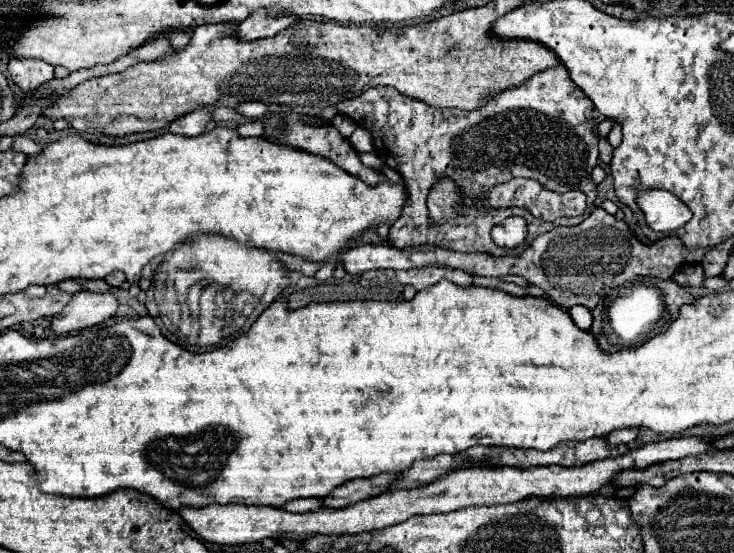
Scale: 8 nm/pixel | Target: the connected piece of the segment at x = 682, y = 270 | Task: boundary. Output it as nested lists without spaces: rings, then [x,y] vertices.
[[[691,263],[680,266],[672,278],[682,286],[701,287],[706,276],[700,263]]]

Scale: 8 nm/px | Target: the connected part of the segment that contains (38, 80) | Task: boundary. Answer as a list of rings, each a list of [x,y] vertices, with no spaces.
[[[10,58],[8,74],[20,90],[32,92],[54,78],[54,66],[36,58]]]

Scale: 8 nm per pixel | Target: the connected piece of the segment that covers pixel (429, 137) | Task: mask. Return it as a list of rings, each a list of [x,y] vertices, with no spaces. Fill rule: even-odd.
[[[554,66],[554,68],[546,68],[546,70],[538,72],[526,84],[512,88],[512,90],[504,90],[502,94],[492,98],[486,106],[472,110],[472,112],[456,110],[456,108],[428,106],[420,100],[402,96],[394,88],[384,88],[384,86],[368,88],[358,98],[342,100],[336,104],[336,110],[340,114],[348,116],[350,120],[354,120],[356,126],[366,128],[372,134],[374,152],[378,156],[382,154],[384,162],[388,166],[396,168],[400,172],[400,176],[404,178],[408,198],[404,202],[402,216],[392,224],[390,234],[388,234],[388,242],[394,248],[422,246],[422,242],[424,242],[424,244],[432,244],[432,246],[448,248],[448,250],[456,250],[456,252],[486,252],[492,256],[504,256],[504,252],[510,252],[512,256],[516,256],[518,250],[522,250],[524,244],[530,244],[536,236],[540,236],[556,226],[576,226],[582,222],[578,218],[558,218],[554,222],[544,222],[544,220],[534,218],[528,210],[520,210],[520,208],[484,212],[484,210],[472,208],[472,202],[468,202],[468,206],[462,206],[460,216],[456,216],[444,224],[436,224],[436,222],[428,220],[430,216],[428,216],[428,208],[426,208],[426,198],[428,198],[428,192],[432,190],[432,186],[440,178],[452,178],[462,190],[488,190],[494,184],[508,182],[510,178],[534,178],[544,188],[558,192],[558,194],[564,194],[568,190],[584,192],[586,200],[588,200],[588,208],[594,210],[596,186],[594,186],[590,174],[592,174],[592,168],[598,164],[598,140],[600,140],[600,136],[596,132],[596,122],[594,122],[594,104],[570,80],[568,72],[562,66]],[[508,216],[522,216],[528,226],[526,240],[514,250],[506,250],[506,248],[496,246],[490,236],[490,230]]]

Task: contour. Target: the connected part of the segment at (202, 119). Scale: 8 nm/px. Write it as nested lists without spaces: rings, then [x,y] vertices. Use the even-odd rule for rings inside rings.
[[[200,108],[200,110],[194,110],[178,120],[174,120],[168,130],[172,134],[180,134],[180,136],[198,136],[204,132],[206,124],[212,120],[212,108]]]

